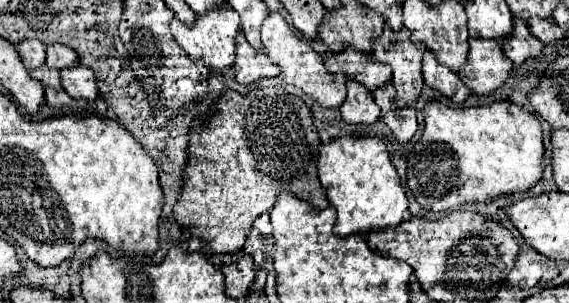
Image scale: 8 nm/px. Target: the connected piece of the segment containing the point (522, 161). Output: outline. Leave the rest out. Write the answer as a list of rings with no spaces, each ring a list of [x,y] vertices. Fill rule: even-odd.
[[[439,100],[425,106],[425,130],[413,146],[407,164],[407,186],[415,200],[429,212],[441,214],[467,202],[493,202],[499,196],[525,192],[543,178],[545,146],[539,118],[513,102],[493,102],[489,106],[449,108]]]

